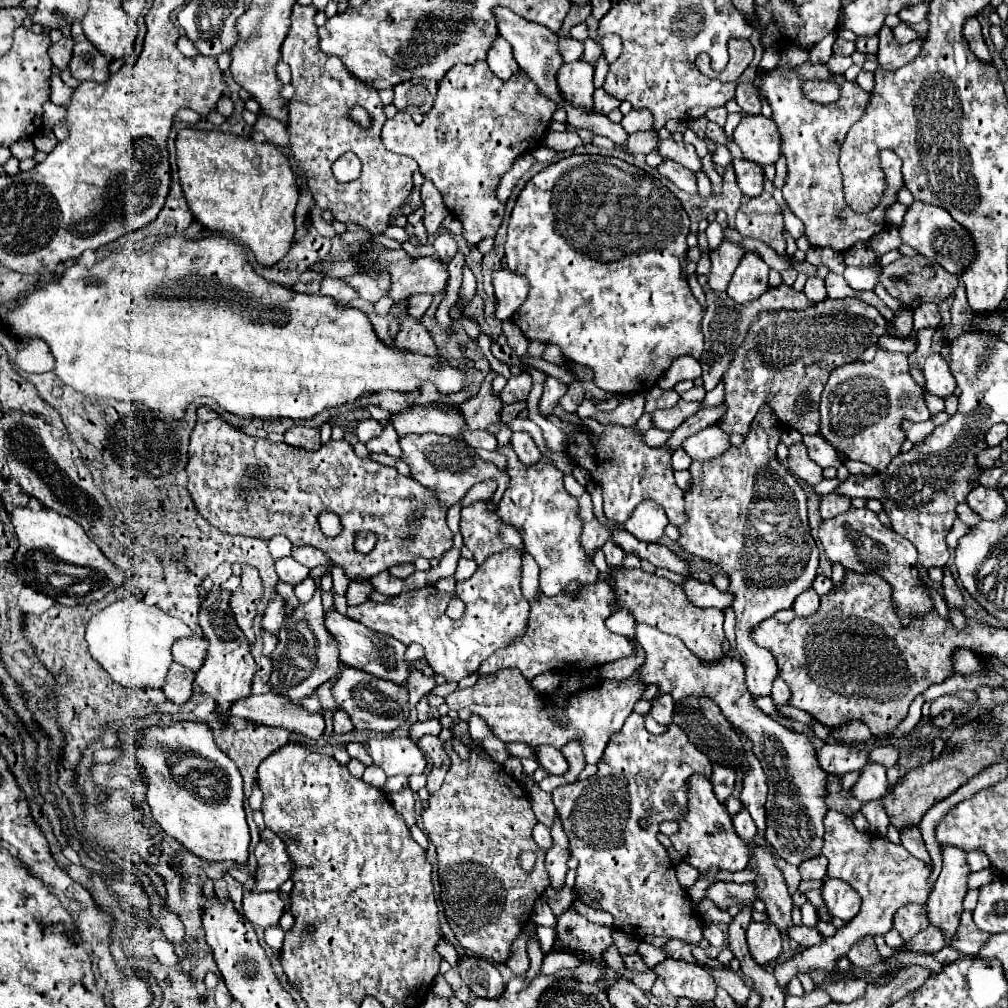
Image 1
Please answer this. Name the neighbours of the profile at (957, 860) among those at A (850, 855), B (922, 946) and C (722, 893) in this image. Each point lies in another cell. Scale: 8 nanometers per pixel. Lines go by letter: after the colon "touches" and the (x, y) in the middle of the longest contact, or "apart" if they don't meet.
A: touches (930, 893)
B: touches (940, 931)
C: apart

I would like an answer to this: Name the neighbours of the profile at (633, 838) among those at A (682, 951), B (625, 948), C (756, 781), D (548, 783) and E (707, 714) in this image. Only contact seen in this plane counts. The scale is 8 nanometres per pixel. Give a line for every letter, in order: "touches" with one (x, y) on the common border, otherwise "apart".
A: touches (681, 939)
B: touches (626, 933)
C: apart
D: touches (558, 787)
E: touches (690, 741)

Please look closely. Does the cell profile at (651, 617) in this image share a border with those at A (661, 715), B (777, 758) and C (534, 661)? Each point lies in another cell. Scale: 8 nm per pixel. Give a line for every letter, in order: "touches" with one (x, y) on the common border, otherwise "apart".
A: apart
B: touches (672, 635)
C: touches (614, 592)

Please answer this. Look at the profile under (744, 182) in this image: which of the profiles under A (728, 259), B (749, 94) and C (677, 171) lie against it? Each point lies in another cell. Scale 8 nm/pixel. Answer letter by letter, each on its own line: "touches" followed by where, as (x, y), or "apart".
A: apart
B: apart
C: apart

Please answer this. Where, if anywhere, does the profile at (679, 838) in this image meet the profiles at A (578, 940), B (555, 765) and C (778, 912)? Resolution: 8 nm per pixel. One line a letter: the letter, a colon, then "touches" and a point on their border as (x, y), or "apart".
A: apart
B: apart
C: touches (749, 854)

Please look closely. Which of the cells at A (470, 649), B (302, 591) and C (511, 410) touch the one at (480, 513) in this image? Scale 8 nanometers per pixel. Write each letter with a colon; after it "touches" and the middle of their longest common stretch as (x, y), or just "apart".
A: touches (501, 551)
B: apart
C: apart

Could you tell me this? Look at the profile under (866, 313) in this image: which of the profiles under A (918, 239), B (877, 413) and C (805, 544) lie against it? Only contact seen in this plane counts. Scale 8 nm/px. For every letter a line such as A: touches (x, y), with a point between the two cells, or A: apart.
A: apart
B: touches (824, 388)
C: touches (757, 414)

